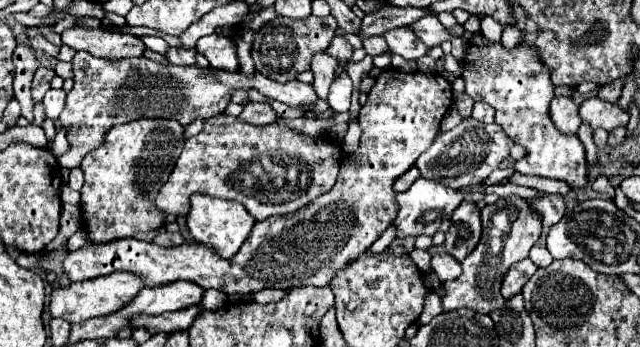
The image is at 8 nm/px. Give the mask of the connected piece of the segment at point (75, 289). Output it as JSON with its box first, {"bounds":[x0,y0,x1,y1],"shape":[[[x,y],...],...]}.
{"bounds":[50,272,144,324],"shape":[[[114,272],[112,276],[100,276],[92,280],[82,280],[82,282],[70,282],[68,286],[60,286],[58,282],[54,284],[54,290],[50,294],[50,316],[52,318],[62,318],[70,324],[88,320],[92,316],[104,316],[116,308],[122,308],[132,296],[142,288],[144,284],[140,282],[140,276],[132,276],[128,272]]]}

